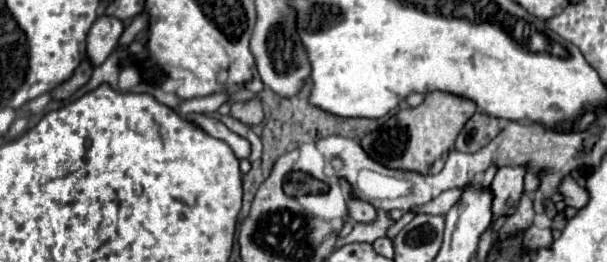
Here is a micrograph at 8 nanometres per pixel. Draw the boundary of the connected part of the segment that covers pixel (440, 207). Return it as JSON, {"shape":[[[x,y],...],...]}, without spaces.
{"shape":[[[454,187],[444,191],[442,195],[438,195],[436,199],[432,199],[432,203],[424,205],[424,207],[412,207],[412,211],[416,213],[432,213],[432,215],[446,215],[462,197],[464,187]]]}

